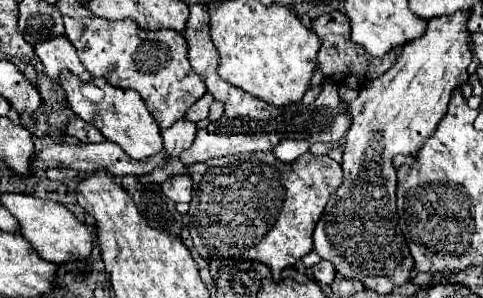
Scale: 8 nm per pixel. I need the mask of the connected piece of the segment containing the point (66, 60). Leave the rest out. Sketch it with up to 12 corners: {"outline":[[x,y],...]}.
{"outline":[[65,34],[35,46],[45,74],[57,80],[63,68],[83,82],[91,74]]}

